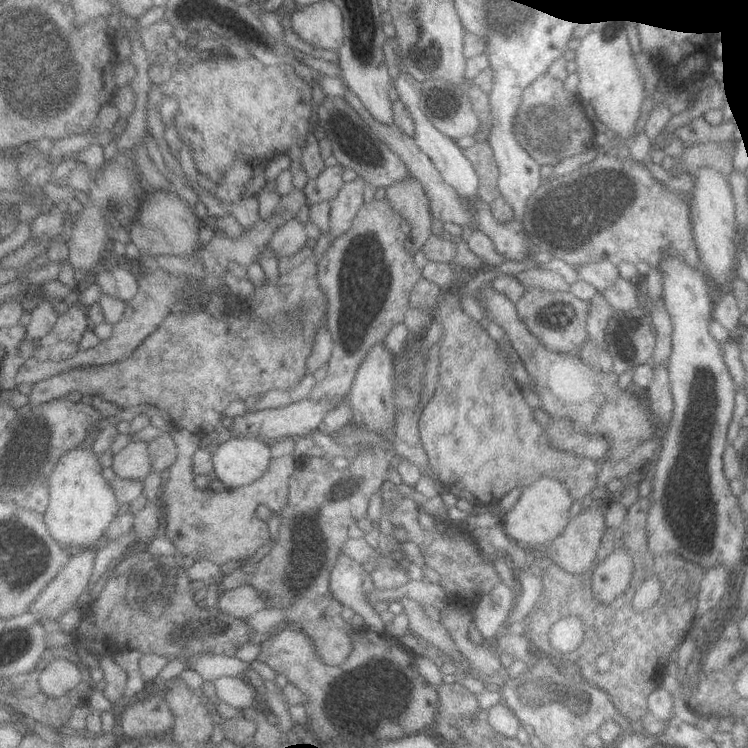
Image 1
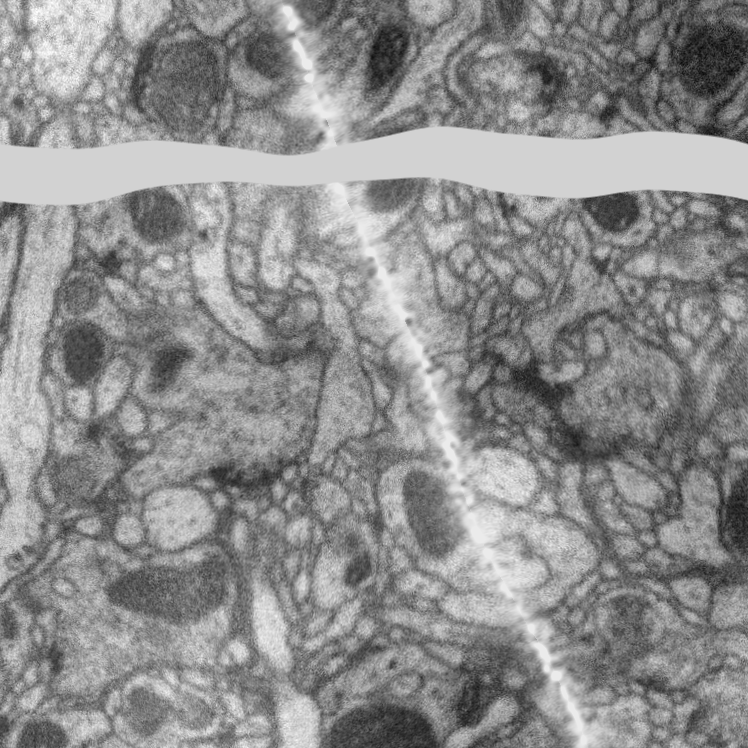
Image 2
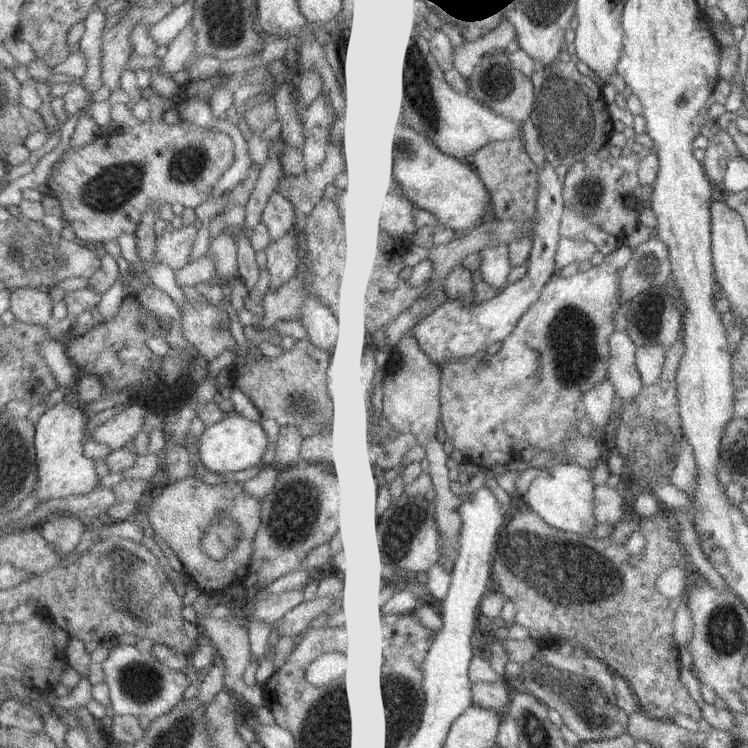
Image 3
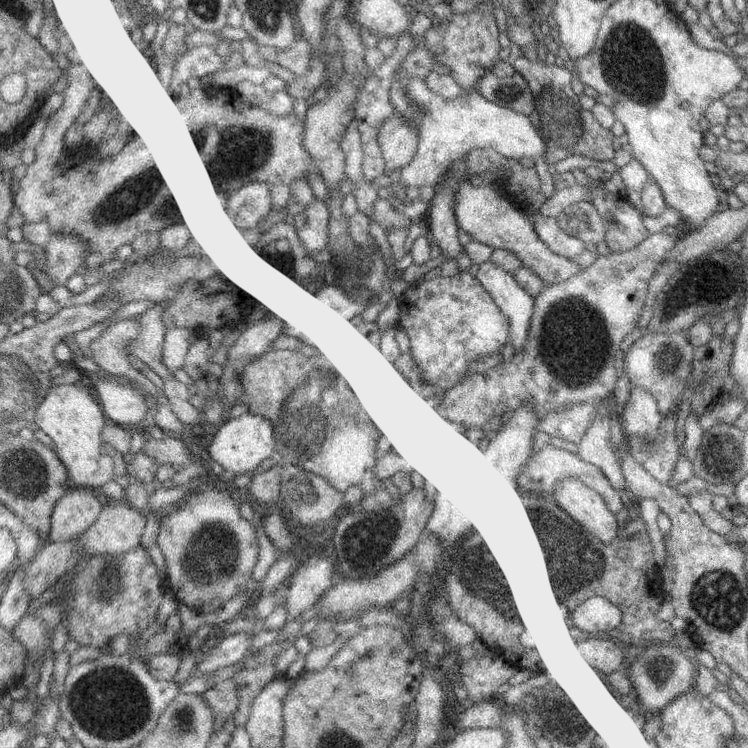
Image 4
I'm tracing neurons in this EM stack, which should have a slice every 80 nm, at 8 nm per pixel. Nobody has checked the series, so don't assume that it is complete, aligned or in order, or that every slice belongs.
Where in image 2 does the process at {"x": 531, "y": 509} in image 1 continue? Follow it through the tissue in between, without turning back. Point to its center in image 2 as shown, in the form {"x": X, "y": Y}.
{"x": 175, "y": 517}

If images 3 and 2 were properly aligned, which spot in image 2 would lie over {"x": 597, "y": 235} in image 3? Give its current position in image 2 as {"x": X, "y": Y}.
{"x": 144, "y": 259}

